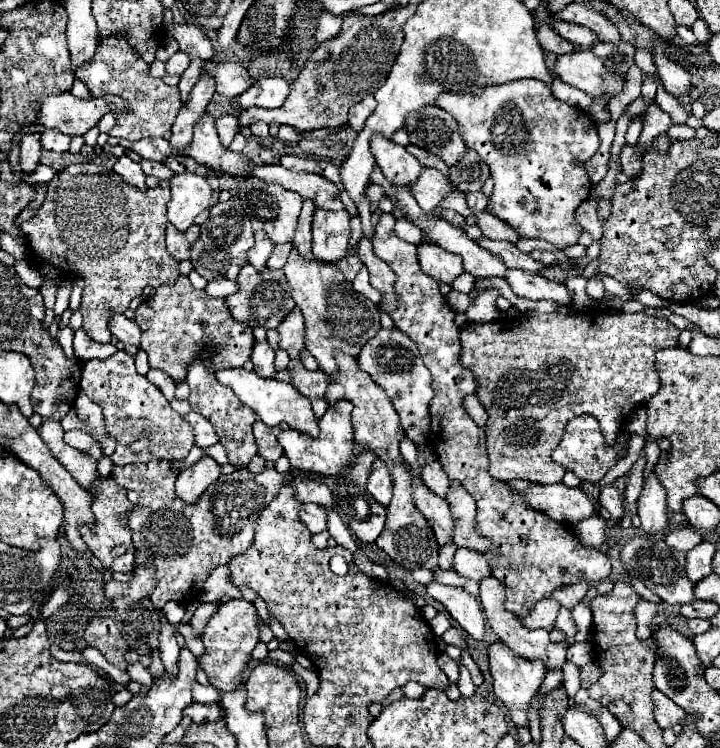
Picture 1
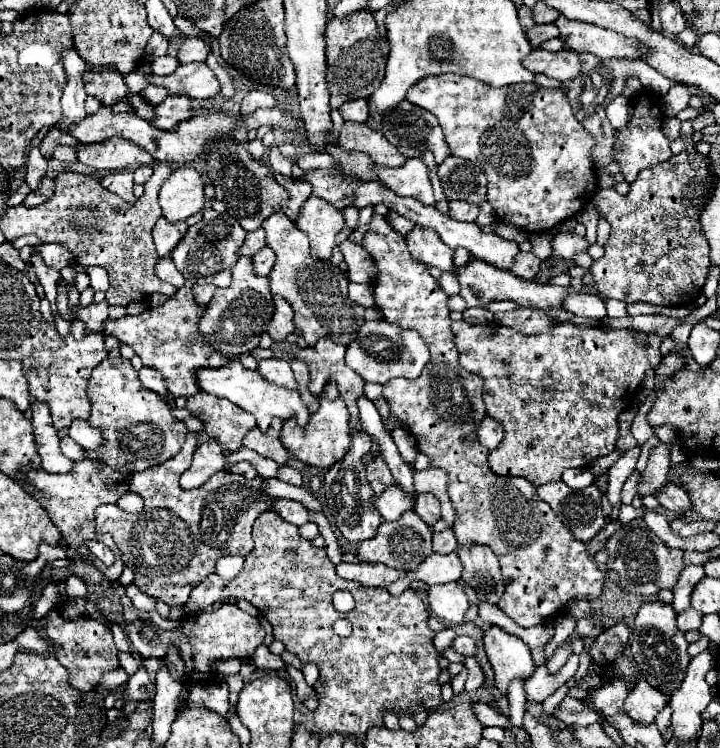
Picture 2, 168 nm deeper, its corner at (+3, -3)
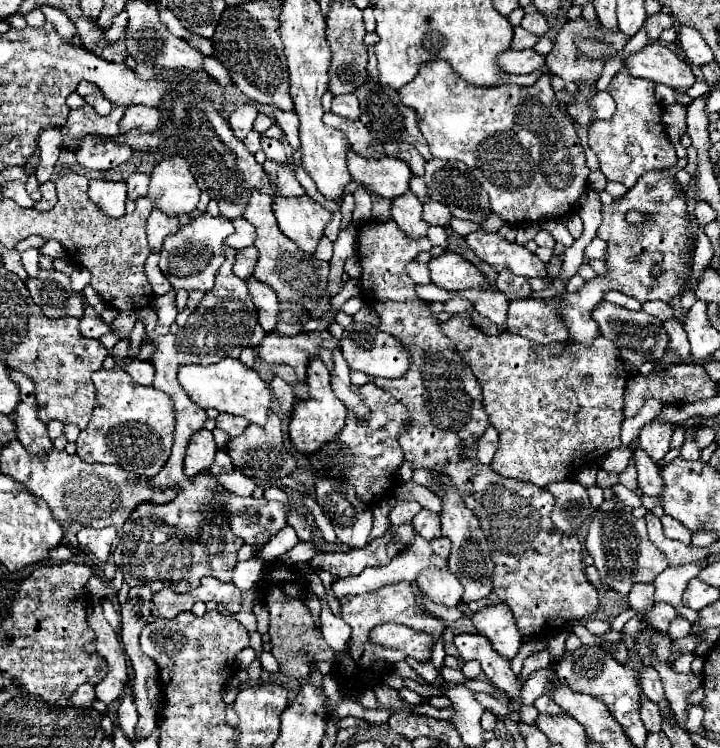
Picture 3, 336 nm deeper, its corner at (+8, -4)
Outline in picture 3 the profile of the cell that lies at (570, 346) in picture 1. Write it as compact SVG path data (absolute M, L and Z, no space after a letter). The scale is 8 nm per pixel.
M455 314L443 322L443 332L453 340L457 352L471 366L481 384L483 408L491 426L495 426L499 432L499 450L491 462L491 468L497 474L533 482L535 486L545 488L551 482L567 480L577 466L581 468L585 464L593 464L619 446L619 430L621 422L625 420L623 392L629 372L617 344L609 338L597 336L593 344L587 346L573 340L537 344L513 332L487 336L475 328L471 318L465 314Z

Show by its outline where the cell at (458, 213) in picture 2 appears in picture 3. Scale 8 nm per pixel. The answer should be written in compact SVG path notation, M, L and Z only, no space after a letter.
M425 202L423 204L423 218L427 218L427 222L431 226L447 226L451 222L453 214L449 212L449 208L445 204Z

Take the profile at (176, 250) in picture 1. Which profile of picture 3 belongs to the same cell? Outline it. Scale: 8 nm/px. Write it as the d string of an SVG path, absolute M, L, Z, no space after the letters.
M153 208L153 212L147 218L147 240L151 252L161 252L163 238L169 234L175 234L179 230L179 218L167 216L159 208Z

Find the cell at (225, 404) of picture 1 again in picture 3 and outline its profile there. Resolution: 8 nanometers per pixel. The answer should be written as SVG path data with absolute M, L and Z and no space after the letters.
M219 414L216 420L216 427L221 428L229 438L235 438L243 434L243 430L249 426L249 422L241 416L231 416L231 414Z

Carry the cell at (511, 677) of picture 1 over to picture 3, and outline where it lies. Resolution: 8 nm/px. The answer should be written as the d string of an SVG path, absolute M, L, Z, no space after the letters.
M503 604L475 612L473 626L477 628L477 632L489 638L493 650L507 660L511 660L519 652L519 646L523 644L523 636L519 634L513 622L513 614Z

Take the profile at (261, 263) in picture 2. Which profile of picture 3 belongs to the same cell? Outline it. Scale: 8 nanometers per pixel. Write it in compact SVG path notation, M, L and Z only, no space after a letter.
M249 246L249 248L243 248L237 252L237 262L233 266L233 272L241 278L241 280L247 280L253 276L253 270L255 270L255 264L259 260L259 250L255 246Z

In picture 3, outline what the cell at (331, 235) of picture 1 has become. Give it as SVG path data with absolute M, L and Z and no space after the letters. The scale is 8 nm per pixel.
M307 194L299 198L273 200L273 212L281 232L307 254L315 254L317 242L333 218L327 208L317 204Z

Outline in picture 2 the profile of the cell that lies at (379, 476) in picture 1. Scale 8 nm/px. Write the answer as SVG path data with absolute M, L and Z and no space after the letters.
M388 487L380 497L376 497L376 507L386 521L396 521L404 511L414 509L414 497L406 497L398 487Z

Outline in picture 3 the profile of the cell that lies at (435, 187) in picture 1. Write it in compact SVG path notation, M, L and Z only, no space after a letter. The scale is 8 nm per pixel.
M347 154L347 166L355 180L367 182L373 190L377 190L383 198L397 198L409 190L411 168L407 162L399 158L381 158L381 160L367 160L359 154Z

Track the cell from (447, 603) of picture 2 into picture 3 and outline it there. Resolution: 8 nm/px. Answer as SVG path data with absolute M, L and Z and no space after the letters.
M423 570L417 578L417 586L437 604L457 606L461 602L463 586L449 570Z

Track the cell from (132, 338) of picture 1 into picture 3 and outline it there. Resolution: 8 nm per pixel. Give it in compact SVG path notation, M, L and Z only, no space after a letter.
M41 270L37 278L29 278L25 284L31 292L31 298L47 318L83 316L83 296L67 286L65 274L55 270Z

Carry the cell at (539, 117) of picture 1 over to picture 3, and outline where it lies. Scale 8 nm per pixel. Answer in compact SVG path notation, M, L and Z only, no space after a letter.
M427 62L419 68L415 80L399 90L399 96L403 104L415 108L419 130L429 142L431 154L441 160L461 160L475 170L479 184L491 198L491 212L495 212L503 222L515 226L563 218L573 212L577 200L585 192L589 168L585 164L579 136L571 116L559 108L545 74L529 88L517 84L475 88L453 74L447 62Z

